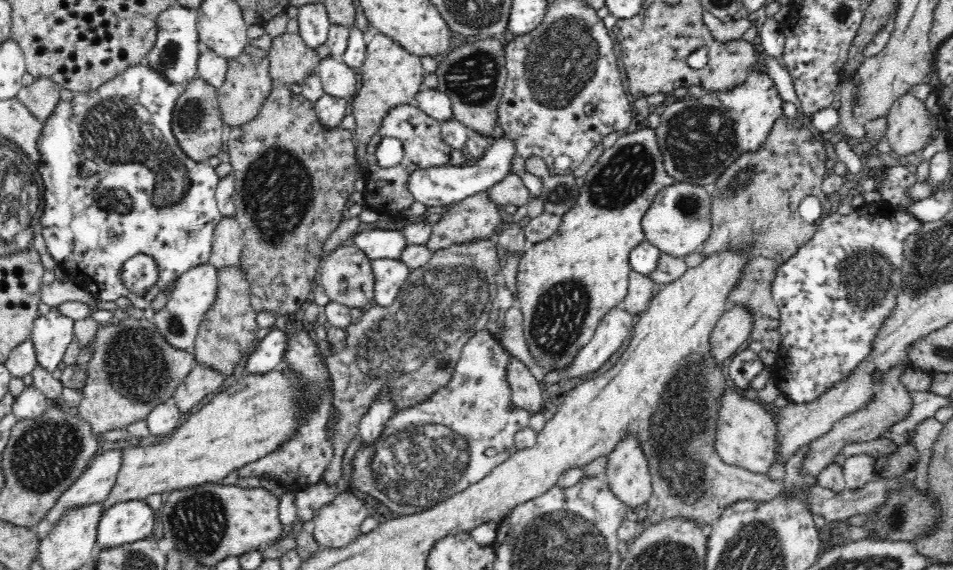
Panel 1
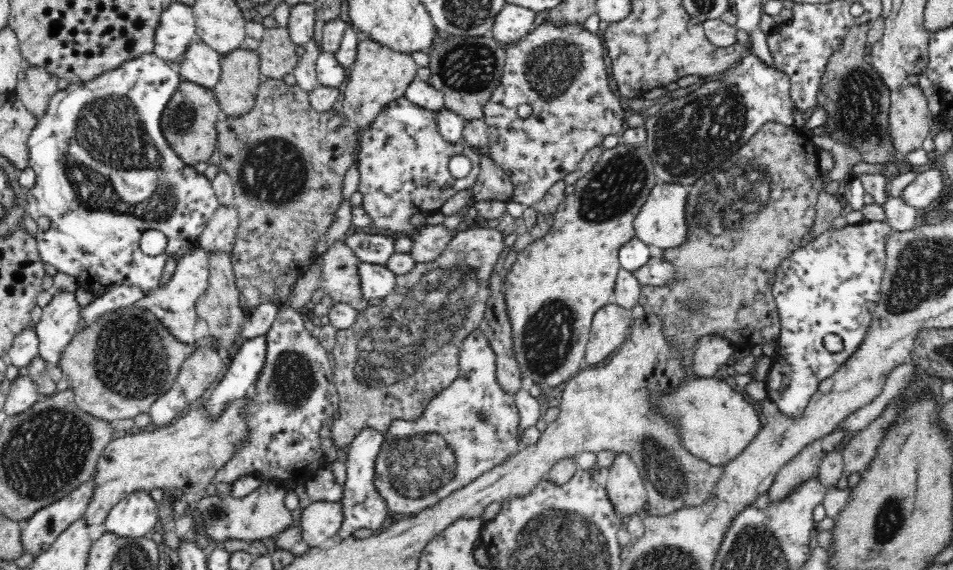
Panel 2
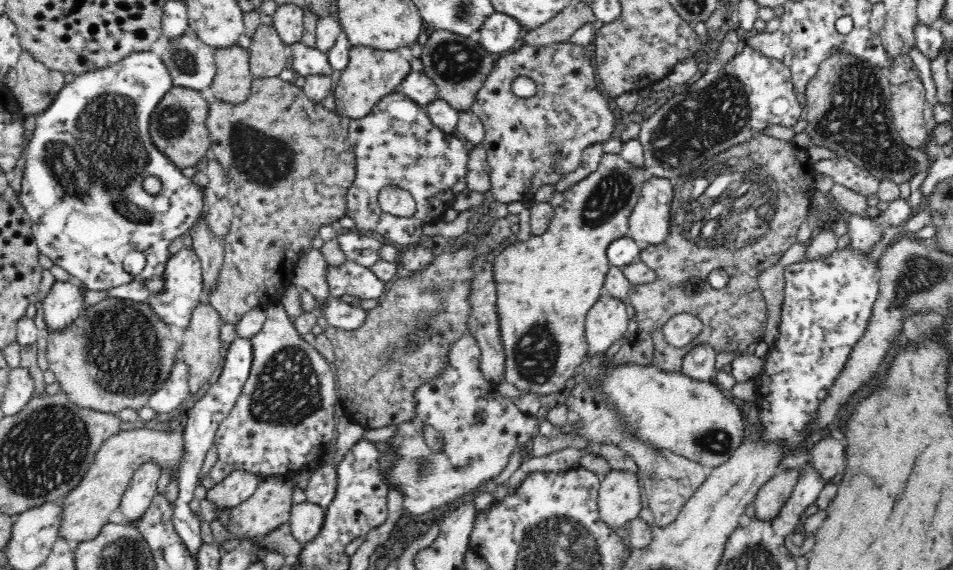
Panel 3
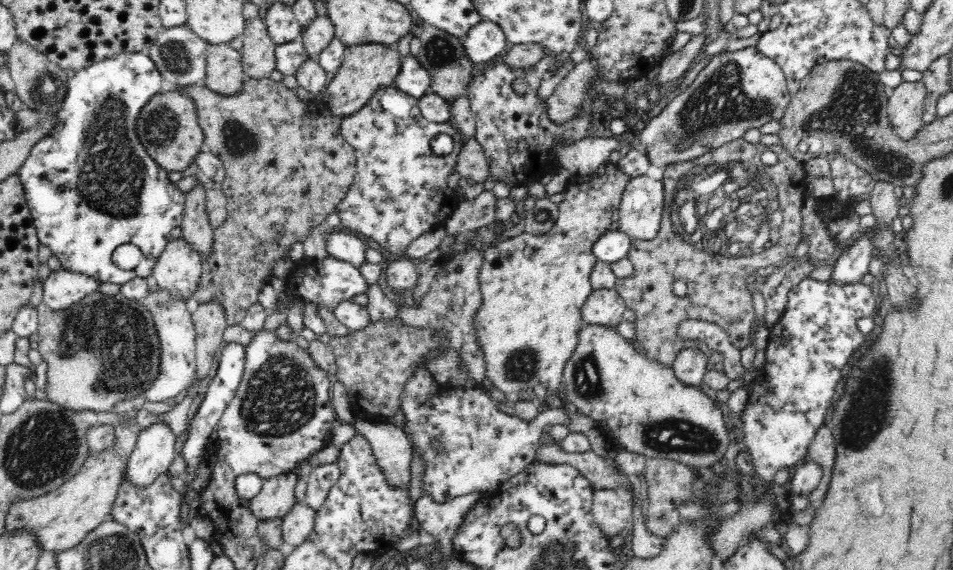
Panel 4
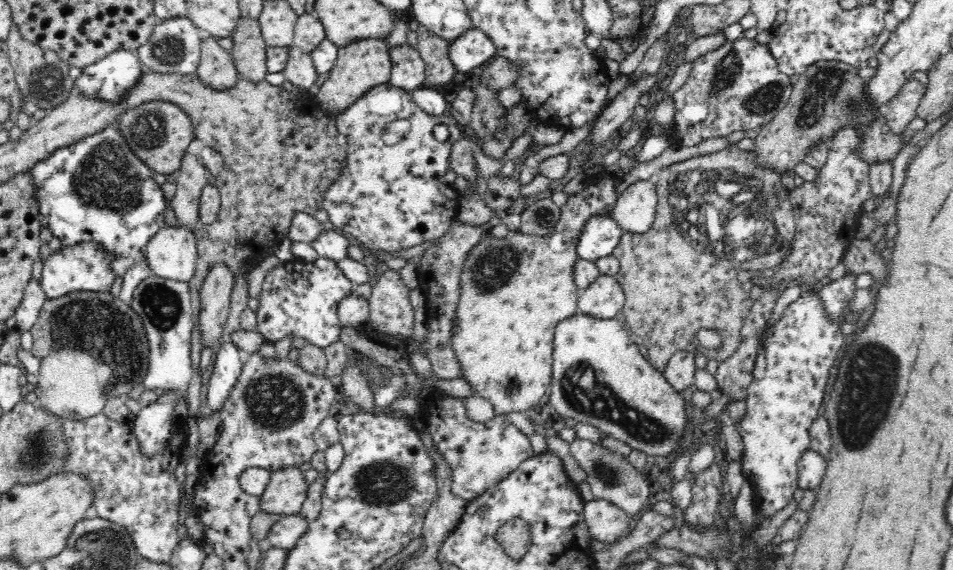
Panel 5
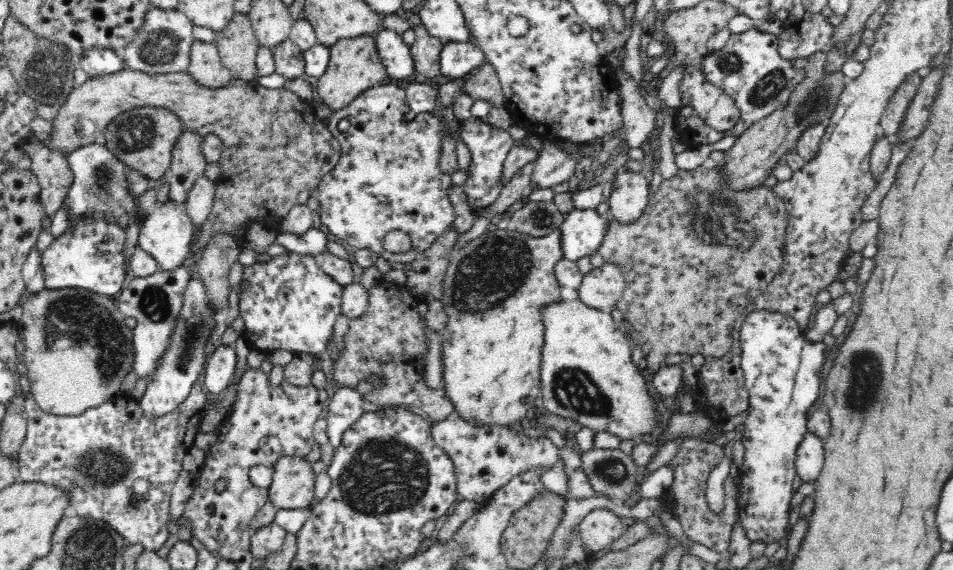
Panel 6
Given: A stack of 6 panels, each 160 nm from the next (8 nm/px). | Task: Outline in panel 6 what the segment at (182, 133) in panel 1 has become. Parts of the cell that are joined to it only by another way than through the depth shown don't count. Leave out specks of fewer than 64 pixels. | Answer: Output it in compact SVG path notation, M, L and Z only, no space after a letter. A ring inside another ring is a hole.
M153 106L138 107L113 118L106 126L101 142L128 168L154 182L161 181L170 168L170 152L183 127L183 122L168 109Z

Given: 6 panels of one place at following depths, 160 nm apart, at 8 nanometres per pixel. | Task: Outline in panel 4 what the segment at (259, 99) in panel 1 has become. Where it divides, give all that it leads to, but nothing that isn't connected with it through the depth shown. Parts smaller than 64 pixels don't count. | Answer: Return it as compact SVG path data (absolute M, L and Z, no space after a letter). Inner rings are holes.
M208 43L204 85L222 95L238 93L246 80L241 58L240 51L232 49L228 43Z

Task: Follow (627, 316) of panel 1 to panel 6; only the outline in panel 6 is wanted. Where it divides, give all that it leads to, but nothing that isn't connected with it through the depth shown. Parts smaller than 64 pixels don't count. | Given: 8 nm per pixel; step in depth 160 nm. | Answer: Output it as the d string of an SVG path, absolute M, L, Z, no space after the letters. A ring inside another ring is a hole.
M604 262L582 276L577 288L579 299L588 306L601 310L613 309L620 300L625 286L622 267L614 262Z

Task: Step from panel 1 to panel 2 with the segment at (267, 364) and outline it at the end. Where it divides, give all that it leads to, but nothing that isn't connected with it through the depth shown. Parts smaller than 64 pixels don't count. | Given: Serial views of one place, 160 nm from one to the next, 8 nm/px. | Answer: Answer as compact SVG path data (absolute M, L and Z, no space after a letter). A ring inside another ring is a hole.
M266 335L245 340L234 352L226 373L216 384L210 398L204 401L202 408L207 413L207 420L214 422L220 418L230 404L248 396L258 374L266 360Z

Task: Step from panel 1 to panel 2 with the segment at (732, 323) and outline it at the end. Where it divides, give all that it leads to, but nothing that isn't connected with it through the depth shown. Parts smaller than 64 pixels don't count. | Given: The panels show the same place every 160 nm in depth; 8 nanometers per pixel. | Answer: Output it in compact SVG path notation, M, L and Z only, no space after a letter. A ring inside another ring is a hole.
M706 335L699 338L692 349L693 365L691 370L696 377L711 378L725 364L729 356L736 353L732 343L718 335Z

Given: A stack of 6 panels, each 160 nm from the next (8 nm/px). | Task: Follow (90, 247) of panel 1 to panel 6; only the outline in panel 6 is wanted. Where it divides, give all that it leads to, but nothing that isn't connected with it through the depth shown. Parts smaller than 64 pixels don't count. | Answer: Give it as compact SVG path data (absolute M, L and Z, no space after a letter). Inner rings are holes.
M92 47L84 50L76 60L77 65L92 79L102 75L114 74L124 69L118 52L104 47ZM102 142L92 143L66 154L72 173L74 183L68 191L63 204L69 206L73 220L84 220L86 214L91 216L105 216L115 218L121 226L126 228L132 220L130 219L130 208L133 205L132 193L128 190L126 179L126 166L118 158L114 157L108 147Z

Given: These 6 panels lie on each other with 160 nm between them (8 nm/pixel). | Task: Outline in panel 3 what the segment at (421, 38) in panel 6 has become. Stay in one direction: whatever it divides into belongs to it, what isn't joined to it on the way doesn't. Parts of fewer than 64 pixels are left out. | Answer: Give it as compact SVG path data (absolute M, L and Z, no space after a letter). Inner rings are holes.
M434 29L426 44L422 47L420 60L423 72L435 83L438 98L446 100L457 111L469 110L476 93L490 74L496 58L485 52L479 42L473 42L468 37L459 36L442 29Z

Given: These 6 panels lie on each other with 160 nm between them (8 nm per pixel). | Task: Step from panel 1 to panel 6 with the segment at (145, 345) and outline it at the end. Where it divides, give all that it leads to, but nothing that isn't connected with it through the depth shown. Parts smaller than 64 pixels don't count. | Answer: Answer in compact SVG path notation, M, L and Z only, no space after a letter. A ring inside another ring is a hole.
M42 288L40 292L32 292L25 300L22 306L22 315L17 323L20 327L20 333L25 336L25 350L23 353L24 366L23 371L26 372L30 381L30 387L34 394L34 399L41 410L46 413L54 414L57 416L77 416L83 414L88 408L92 409L101 406L103 402L111 400L115 395L120 393L120 386L122 380L128 370L132 370L132 362L134 362L134 347L132 347L132 329L124 324L125 316L116 309L116 302L107 296L80 288L60 288L52 290L50 288Z

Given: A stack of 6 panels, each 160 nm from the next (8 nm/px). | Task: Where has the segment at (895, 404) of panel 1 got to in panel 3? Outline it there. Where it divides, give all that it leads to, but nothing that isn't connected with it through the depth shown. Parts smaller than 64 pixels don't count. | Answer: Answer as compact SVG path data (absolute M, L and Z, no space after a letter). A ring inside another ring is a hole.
M798 469L779 470L759 488L754 498L754 517L750 520L766 522L773 520L794 490L798 480Z

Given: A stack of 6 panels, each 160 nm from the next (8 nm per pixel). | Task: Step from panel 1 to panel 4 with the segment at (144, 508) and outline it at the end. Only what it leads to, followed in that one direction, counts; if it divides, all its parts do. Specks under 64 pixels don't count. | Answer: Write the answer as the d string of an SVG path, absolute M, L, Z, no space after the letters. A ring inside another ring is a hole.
M164 421L142 429L136 439L128 461L127 477L136 486L148 486L156 476L168 471L180 440Z

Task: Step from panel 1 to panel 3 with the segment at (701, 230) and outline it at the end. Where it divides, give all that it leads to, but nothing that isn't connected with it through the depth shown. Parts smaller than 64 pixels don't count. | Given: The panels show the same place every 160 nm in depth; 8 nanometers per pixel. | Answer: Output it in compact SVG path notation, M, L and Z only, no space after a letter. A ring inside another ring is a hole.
M653 176L638 191L638 202L630 210L628 236L641 245L657 245L669 230L673 181Z

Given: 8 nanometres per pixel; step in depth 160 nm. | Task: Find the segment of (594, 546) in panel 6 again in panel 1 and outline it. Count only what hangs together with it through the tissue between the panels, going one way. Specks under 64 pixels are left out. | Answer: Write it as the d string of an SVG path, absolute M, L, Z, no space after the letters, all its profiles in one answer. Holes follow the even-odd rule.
M629 436L607 455L607 470L603 479L610 490L631 510L648 502L652 494L652 479L648 462L636 438Z

